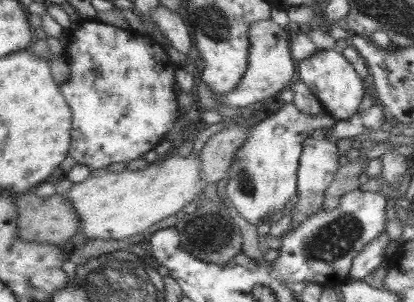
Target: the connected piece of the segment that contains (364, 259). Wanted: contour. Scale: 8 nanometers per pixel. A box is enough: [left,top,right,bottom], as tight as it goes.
[348,230,390,280]

